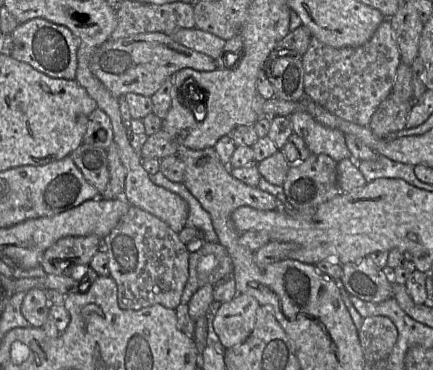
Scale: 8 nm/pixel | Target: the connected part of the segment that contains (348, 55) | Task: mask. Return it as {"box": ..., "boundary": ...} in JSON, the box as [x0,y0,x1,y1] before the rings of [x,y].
{"box":[301,19,401,126],"boundary":[[[384,19],[373,36],[361,46],[333,48],[312,37],[301,61],[307,99],[346,121],[368,126],[377,107],[392,93],[401,55],[391,22]]]}

